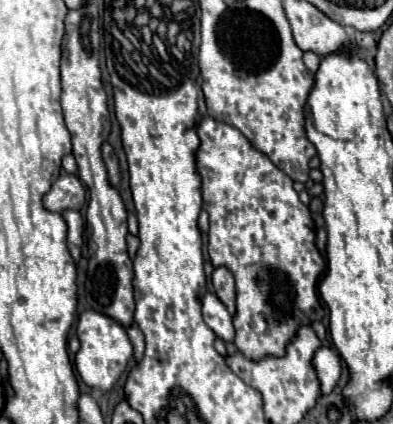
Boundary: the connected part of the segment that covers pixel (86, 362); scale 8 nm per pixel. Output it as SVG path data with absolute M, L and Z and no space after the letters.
M85 311L79 315L77 321L77 337L81 343L81 349L75 355L75 369L81 377L81 381L91 387L99 389L101 393L109 393L111 387L117 383L121 373L127 367L127 361L133 355L133 345L125 333L125 329L109 319L107 315L95 313L95 311Z

